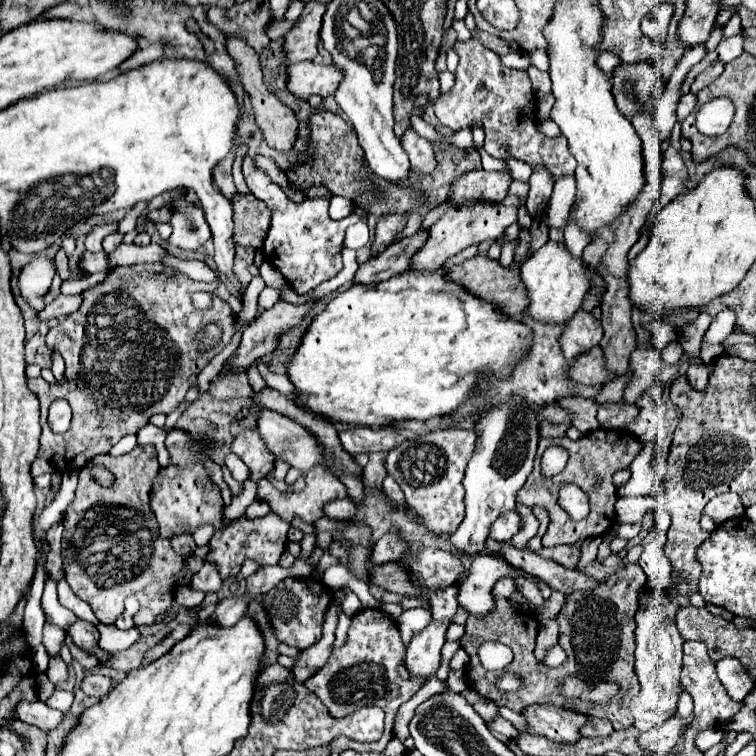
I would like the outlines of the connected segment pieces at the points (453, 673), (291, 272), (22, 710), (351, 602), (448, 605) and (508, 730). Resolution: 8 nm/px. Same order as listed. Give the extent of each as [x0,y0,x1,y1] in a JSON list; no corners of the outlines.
[[448,670,468,692],[242,158,358,294],[16,702,64,734],[341,594,362,617],[428,584,460,620],[488,716,518,738]]

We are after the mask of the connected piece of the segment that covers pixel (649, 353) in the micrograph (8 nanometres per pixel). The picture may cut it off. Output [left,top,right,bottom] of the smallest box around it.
[622,348,664,402]

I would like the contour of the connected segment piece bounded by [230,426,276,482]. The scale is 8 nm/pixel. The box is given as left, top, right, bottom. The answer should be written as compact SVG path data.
M256 426L240 432L230 444L230 450L238 454L240 460L248 466L252 482L264 478L274 468L276 458L272 456L272 452L268 452L268 448L264 448L264 440L260 440Z

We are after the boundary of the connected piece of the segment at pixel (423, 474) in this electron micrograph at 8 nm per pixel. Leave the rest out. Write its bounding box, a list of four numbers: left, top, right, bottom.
[386,428,478,536]

